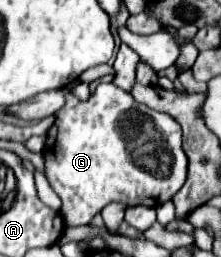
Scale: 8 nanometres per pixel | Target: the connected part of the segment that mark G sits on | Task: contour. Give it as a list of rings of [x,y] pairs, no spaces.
[[[99,83],[87,101],[79,101],[71,93],[71,87],[65,91],[67,101],[55,115],[55,123],[47,131],[47,143],[43,149],[47,179],[63,201],[59,215],[63,217],[65,227],[91,223],[93,215],[113,201],[125,205],[159,207],[181,189],[187,177],[187,155],[181,149],[181,129],[175,119],[167,113],[159,113],[143,103],[137,103],[131,93],[113,83]]]

